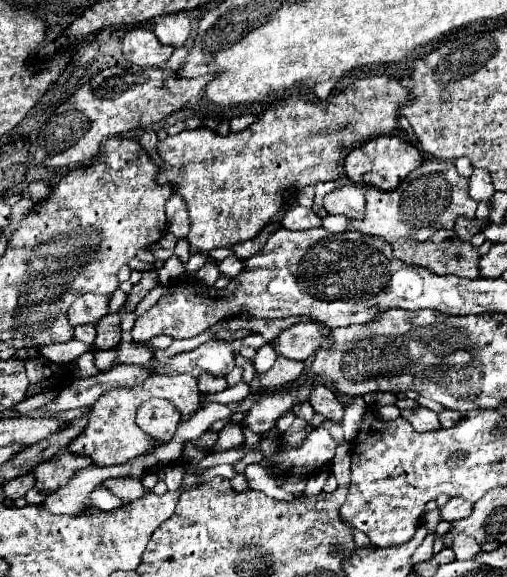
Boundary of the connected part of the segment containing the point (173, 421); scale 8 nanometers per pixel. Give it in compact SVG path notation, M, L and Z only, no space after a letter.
M152 398L144 402L136 414L136 424L152 436L156 446L168 444L174 438L178 422L178 410L174 410L174 404L166 402L164 398Z

